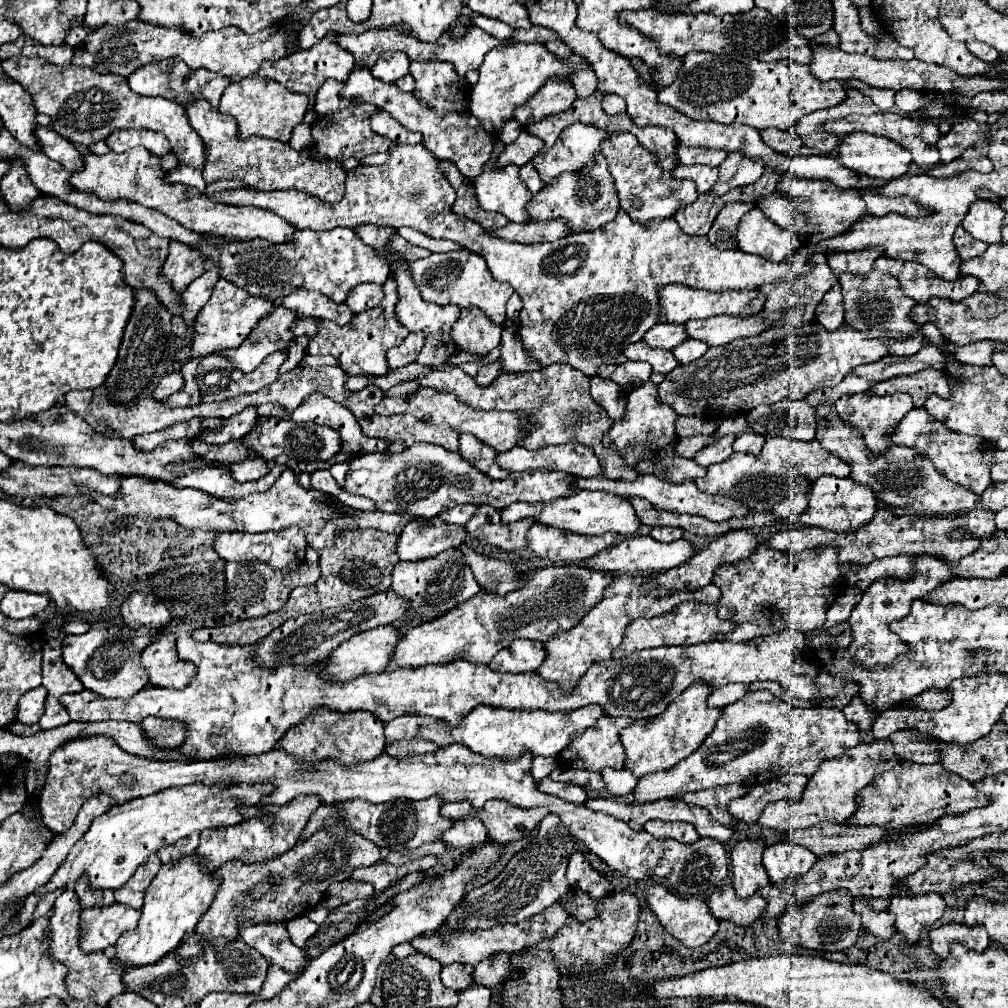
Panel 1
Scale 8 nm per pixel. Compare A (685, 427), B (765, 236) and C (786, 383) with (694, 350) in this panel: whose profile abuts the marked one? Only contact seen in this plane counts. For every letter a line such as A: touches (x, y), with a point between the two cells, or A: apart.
A: apart
B: apart
C: touches (694, 359)

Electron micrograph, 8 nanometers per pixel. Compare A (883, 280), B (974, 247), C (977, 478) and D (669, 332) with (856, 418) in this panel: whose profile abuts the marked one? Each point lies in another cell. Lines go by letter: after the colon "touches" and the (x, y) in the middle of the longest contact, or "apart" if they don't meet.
A: apart
B: apart
C: touches (902, 418)
D: apart

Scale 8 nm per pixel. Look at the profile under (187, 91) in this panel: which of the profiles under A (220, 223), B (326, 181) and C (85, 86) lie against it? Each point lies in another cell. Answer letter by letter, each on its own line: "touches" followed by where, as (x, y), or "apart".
A: apart
B: touches (205, 100)
C: touches (153, 96)

